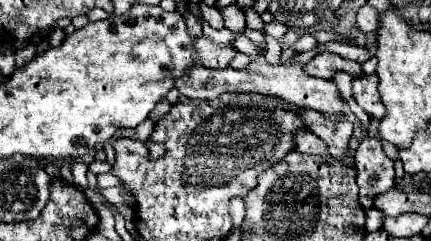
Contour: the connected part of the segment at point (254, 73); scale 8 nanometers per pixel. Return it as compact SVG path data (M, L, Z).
M265 45L259 47L259 57L249 63L247 69L207 69L207 67L193 67L185 79L177 79L177 89L187 99L217 99L221 93L261 93L271 97L281 97L287 103L293 103L303 109L315 109L319 113L339 115L341 97L335 81L317 79L313 75L307 75L303 71L303 63L283 63L283 65L271 65L265 61Z

